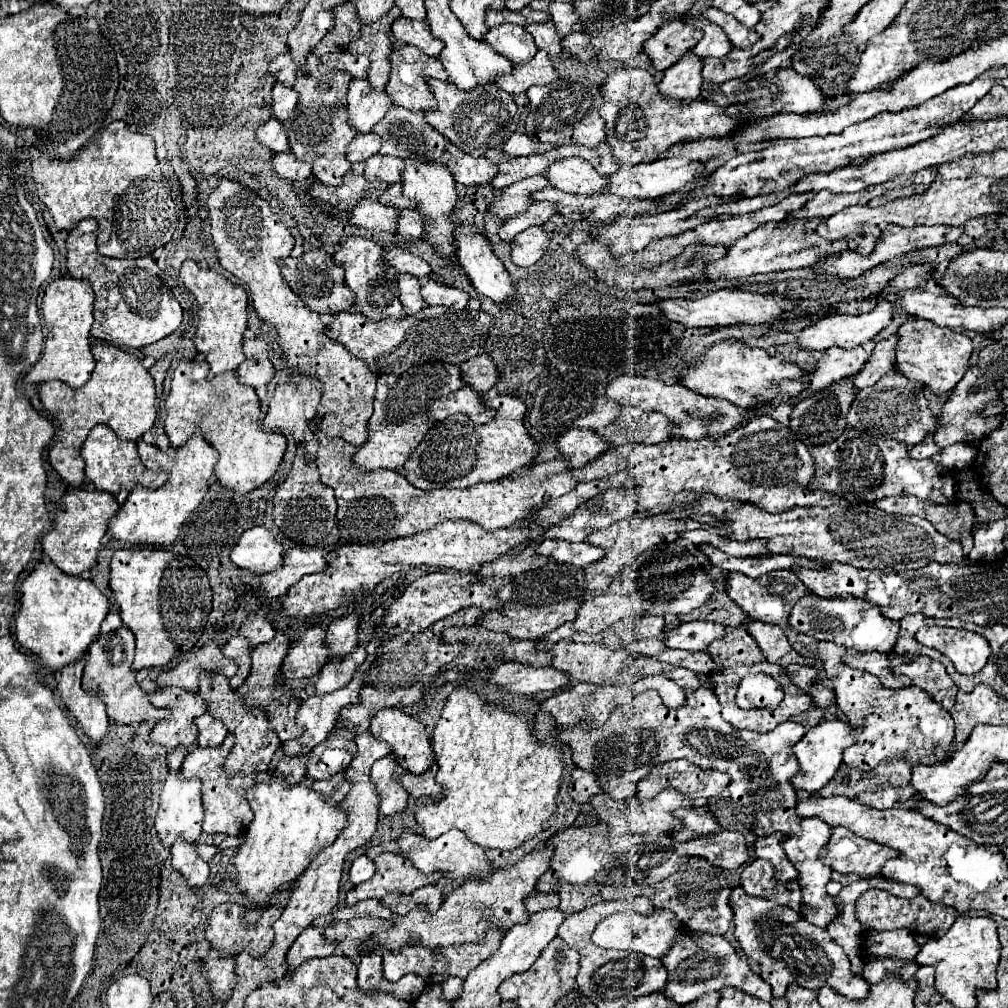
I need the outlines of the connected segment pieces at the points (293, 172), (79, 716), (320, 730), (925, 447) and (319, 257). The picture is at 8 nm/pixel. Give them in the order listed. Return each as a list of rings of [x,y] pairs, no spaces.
[[[276,153],[272,157],[272,169],[278,173],[278,177],[292,181],[306,181],[312,175],[310,165],[298,161],[292,153]]]
[[[84,657],[64,669],[64,673],[58,673],[58,693],[62,699],[62,705],[74,715],[78,725],[84,729],[84,733],[92,739],[94,745],[98,745],[108,727],[108,715],[104,709],[104,703],[94,697],[92,693],[86,693],[82,689],[82,669],[84,669]]]
[[[376,637],[376,639],[372,639],[372,641],[368,643],[368,647],[366,647],[366,651],[368,651],[366,663],[358,669],[356,677],[352,679],[352,683],[350,683],[348,687],[344,687],[344,689],[340,689],[340,691],[334,691],[334,693],[330,693],[330,695],[314,695],[314,697],[306,699],[304,703],[300,703],[300,709],[298,709],[298,713],[296,713],[296,723],[300,723],[300,725],[304,727],[304,733],[300,735],[300,739],[292,739],[292,741],[284,741],[284,743],[282,743],[282,749],[284,749],[284,755],[286,755],[286,757],[304,755],[304,753],[308,753],[310,749],[314,749],[318,743],[322,743],[322,741],[330,735],[332,725],[334,725],[334,721],[336,721],[336,717],[338,717],[338,711],[340,711],[342,707],[352,705],[352,703],[356,703],[356,701],[360,699],[360,687],[364,685],[364,675],[366,675],[366,671],[370,669],[372,661],[374,661],[374,653],[376,653],[378,645],[380,645],[380,637]]]
[[[928,437],[926,441],[922,441],[922,443],[914,445],[914,447],[910,449],[910,453],[912,453],[912,457],[918,457],[918,459],[928,459],[928,457],[932,457],[932,455],[940,453],[940,447],[934,443],[934,439],[932,439],[932,437]]]
[[[324,249],[304,253],[296,259],[286,257],[280,261],[280,269],[290,289],[298,293],[298,297],[304,299],[306,305],[316,313],[342,313],[342,311],[350,311],[350,307],[354,305],[354,293],[344,285],[344,269],[336,265],[332,255]]]

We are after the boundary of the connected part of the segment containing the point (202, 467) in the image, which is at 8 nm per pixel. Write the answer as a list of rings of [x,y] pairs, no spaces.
[[[194,435],[188,439],[184,447],[178,449],[170,447],[168,451],[160,451],[154,445],[146,445],[144,441],[138,441],[138,453],[146,469],[166,471],[168,481],[156,491],[148,491],[144,487],[132,491],[126,503],[116,513],[116,517],[108,521],[108,535],[112,541],[124,543],[126,547],[134,547],[134,545],[168,547],[178,537],[186,517],[202,503],[208,491],[208,479],[212,477],[214,465],[218,461],[218,453],[214,447],[210,447],[204,441],[202,435]]]

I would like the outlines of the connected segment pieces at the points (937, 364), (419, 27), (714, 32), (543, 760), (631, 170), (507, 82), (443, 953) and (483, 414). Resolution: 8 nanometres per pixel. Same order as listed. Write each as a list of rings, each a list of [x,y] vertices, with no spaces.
[[[908,319],[900,325],[900,345],[896,347],[896,365],[898,369],[912,381],[922,381],[936,395],[950,391],[960,377],[964,377],[964,369],[968,369],[968,361],[972,355],[970,337],[956,333],[948,327],[936,327],[926,319]]]
[[[400,17],[392,25],[392,35],[394,35],[396,41],[406,43],[406,45],[414,45],[430,57],[438,57],[440,51],[442,51],[442,41],[432,37],[426,19],[414,21],[414,19]]]
[[[684,17],[684,21],[696,25],[704,35],[700,43],[692,49],[692,53],[696,53],[698,57],[726,57],[732,51],[726,33],[718,25],[708,23],[704,17]]]
[[[464,685],[454,689],[444,705],[442,717],[432,737],[432,749],[440,767],[436,781],[446,789],[446,793],[442,801],[416,809],[414,817],[420,827],[418,833],[426,839],[436,839],[450,829],[460,829],[472,843],[502,851],[516,849],[524,841],[532,839],[556,809],[556,795],[564,771],[560,747],[538,745],[532,737],[532,729],[534,723],[530,723],[526,715],[508,713],[496,705],[488,705]]]
[[[680,157],[674,159],[662,159],[662,161],[652,161],[652,163],[642,163],[636,167],[620,167],[616,173],[612,173],[608,177],[608,185],[604,187],[606,193],[618,195],[622,199],[656,199],[668,193],[674,193],[678,189],[682,189],[684,185],[694,181],[694,173],[702,173],[706,169],[704,163],[692,163]]]
[[[538,49],[532,61],[524,65],[512,65],[512,73],[508,77],[496,77],[496,85],[508,93],[524,93],[530,85],[546,85],[558,79],[558,71],[554,69],[548,53]]]
[[[490,927],[484,943],[460,943],[460,945],[450,945],[444,949],[420,949],[420,945],[414,945],[412,949],[404,949],[404,953],[384,953],[382,955],[382,959],[384,959],[382,973],[388,981],[398,981],[400,977],[404,977],[408,973],[416,973],[418,977],[424,979],[426,985],[444,983],[448,977],[466,979],[468,973],[472,969],[476,969],[476,965],[480,965],[480,961],[484,961],[488,955],[496,953],[496,949],[500,947],[500,941],[502,941],[500,931]]]
[[[462,387],[450,395],[436,399],[428,411],[432,421],[442,421],[456,413],[468,415],[474,423],[488,423],[494,415],[494,411],[484,405],[482,397],[476,395],[470,387]]]

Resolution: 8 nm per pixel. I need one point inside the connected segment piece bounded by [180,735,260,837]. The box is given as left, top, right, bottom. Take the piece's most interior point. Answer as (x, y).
(226, 810)

